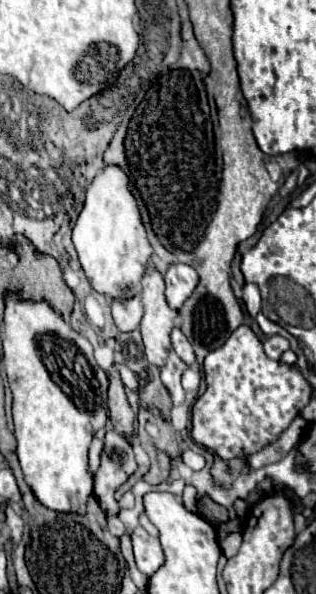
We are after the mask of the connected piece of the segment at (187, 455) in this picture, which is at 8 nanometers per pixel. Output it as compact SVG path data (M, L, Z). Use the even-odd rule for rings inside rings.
M184 449L184 451L182 451L182 461L184 461L190 469L194 469L194 471L200 471L200 469L206 465L206 459L204 459L202 455L190 451L190 449Z

